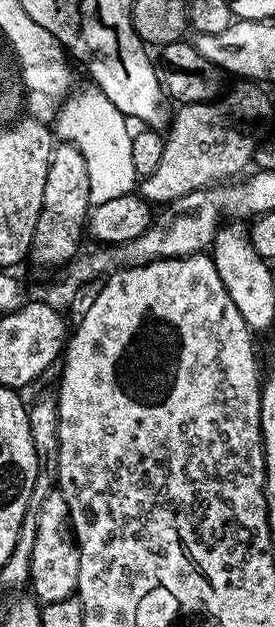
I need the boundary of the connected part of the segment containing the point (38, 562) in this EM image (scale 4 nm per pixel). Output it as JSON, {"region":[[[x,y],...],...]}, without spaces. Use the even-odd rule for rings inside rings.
{"region":[[[51,490],[40,501],[38,520],[34,529],[30,588],[33,595],[44,604],[54,605],[69,599],[76,591],[79,580],[79,549],[64,536],[64,524],[68,522],[70,506],[60,490]]]}

